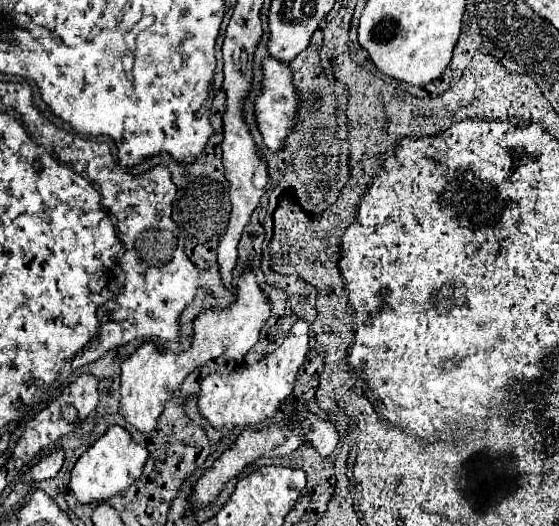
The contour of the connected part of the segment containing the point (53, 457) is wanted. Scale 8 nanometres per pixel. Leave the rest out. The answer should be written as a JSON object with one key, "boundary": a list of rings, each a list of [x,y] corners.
{"boundary":[[[53,448],[49,454],[45,454],[33,468],[31,468],[31,476],[35,482],[41,482],[41,480],[49,480],[49,478],[55,478],[57,472],[61,470],[63,466],[63,460],[65,460],[65,452],[61,448]]]}

